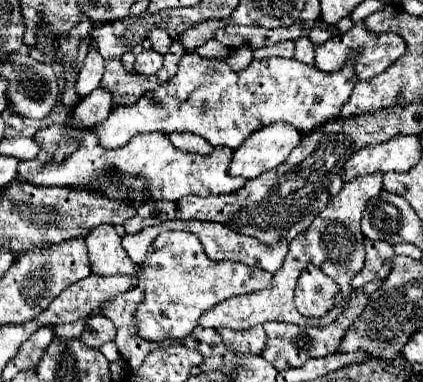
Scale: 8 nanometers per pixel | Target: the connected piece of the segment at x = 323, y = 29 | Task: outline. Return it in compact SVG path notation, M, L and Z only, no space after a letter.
M318 19L318 21L316 21L316 25L312 27L310 35L308 35L308 37L310 37L310 41L312 41L314 45L320 45L320 43L324 43L324 39L330 39L332 35L330 35L330 31L328 31L328 29L330 29L330 25L328 25L328 23L324 25L324 23L322 23L322 19Z

